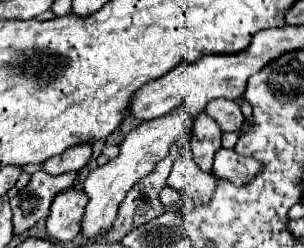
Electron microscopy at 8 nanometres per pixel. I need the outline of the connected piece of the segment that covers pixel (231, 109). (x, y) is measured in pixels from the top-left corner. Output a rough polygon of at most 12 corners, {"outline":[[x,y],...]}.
{"outline":[[212,100],[206,114],[222,132],[240,132],[244,124],[234,100]]}

